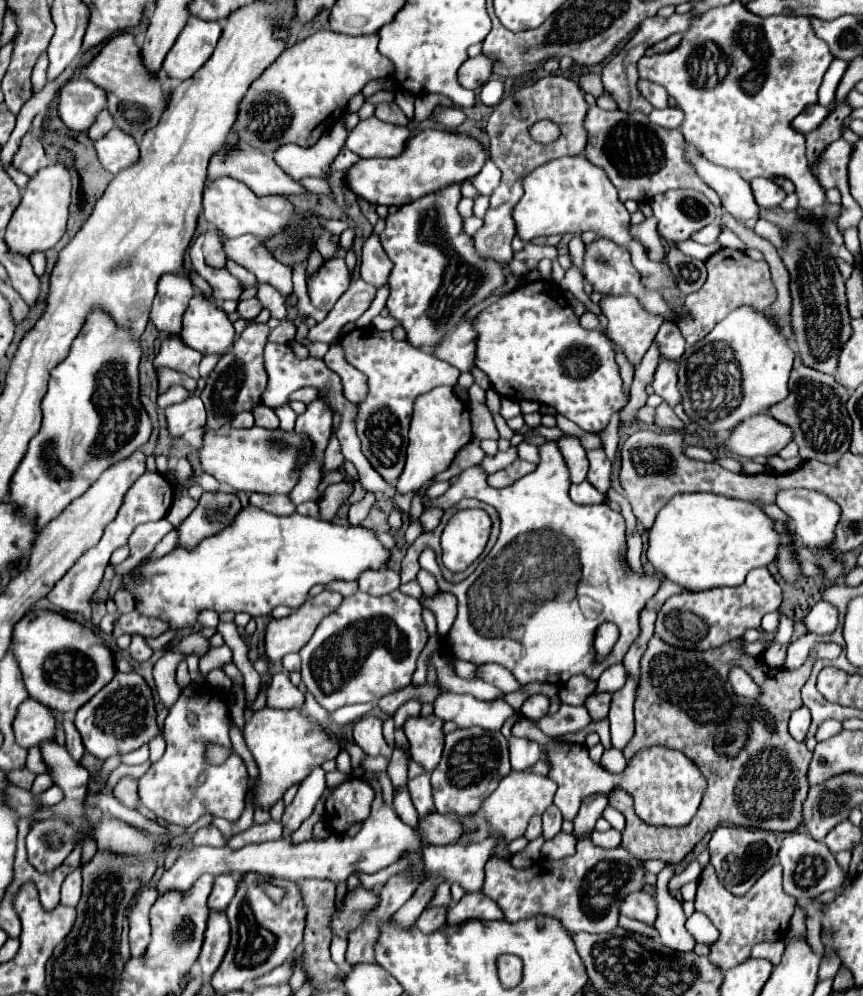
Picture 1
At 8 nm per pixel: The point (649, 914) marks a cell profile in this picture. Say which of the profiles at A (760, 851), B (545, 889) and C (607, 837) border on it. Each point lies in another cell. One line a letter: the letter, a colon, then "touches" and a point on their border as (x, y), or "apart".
A: apart
B: touches (625, 897)
C: apart

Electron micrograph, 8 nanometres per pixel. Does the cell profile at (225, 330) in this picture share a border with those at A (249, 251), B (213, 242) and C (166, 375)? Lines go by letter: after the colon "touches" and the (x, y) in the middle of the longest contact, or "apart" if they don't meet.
A: apart
B: apart
C: apart

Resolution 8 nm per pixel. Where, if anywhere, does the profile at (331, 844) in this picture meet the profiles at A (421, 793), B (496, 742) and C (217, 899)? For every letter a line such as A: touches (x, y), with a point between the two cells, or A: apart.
A: touches (428, 814)
B: touches (450, 812)
C: touches (222, 873)

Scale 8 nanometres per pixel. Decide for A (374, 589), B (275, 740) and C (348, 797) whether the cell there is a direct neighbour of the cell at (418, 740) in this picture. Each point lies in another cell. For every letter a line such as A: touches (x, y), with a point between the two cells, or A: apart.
A: apart
B: apart
C: apart

